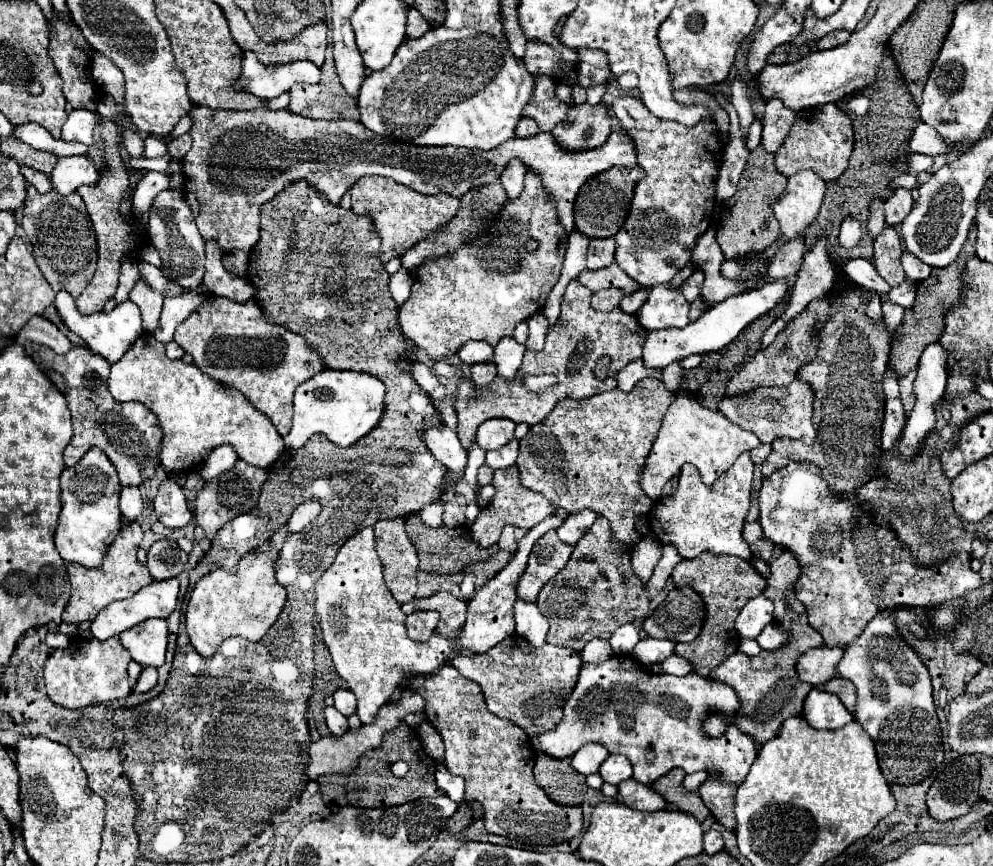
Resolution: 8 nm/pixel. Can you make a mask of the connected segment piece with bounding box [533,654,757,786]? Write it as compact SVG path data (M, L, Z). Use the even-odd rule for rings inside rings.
M615 654L601 664L583 664L577 686L565 704L565 716L561 724L555 730L535 738L533 748L553 758L567 758L567 756L573 756L579 750L579 746L597 742L597 744L603 744L611 754L625 754L633 764L635 778L643 784L653 784L655 780L665 776L671 768L683 768L685 772L703 770L707 774L719 776L719 780L727 784L731 782L739 786L745 780L757 756L757 746L753 738L745 736L737 726L729 726L725 736L721 738L709 738L701 730L703 718L709 716L711 712L733 716L737 710L739 710L739 700L733 688L729 688L727 684L711 682L699 674L689 674L683 678L669 676L669 674L651 674L631 654L625 654L625 656ZM649 750L653 750L655 754L655 762L651 764L647 762Z

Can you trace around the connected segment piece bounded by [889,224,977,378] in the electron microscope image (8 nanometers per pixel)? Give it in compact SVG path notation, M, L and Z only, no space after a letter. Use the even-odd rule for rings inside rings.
M973 224L971 232L969 232L969 238L963 244L961 256L953 264L949 264L945 268L933 268L931 270L931 276L927 280L917 282L917 298L915 298L915 304L909 306L909 308L905 308L905 316L903 316L901 330L897 328L895 340L893 340L893 346L891 346L889 370L893 370L897 378L903 378L907 372L915 370L917 368L917 362L919 362L919 356L925 350L925 346L929 346L929 344L933 344L933 342L939 340L939 336L941 336L941 332L945 328L945 322L943 322L945 312L959 302L961 288L963 288L961 272L963 272L965 262L971 256L971 250L975 246L975 234L977 232L975 232L975 224ZM965 254L969 254L969 256L965 256Z

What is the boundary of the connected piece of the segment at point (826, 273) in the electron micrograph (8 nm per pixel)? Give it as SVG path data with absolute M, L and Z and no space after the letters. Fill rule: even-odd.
M821 236L815 248L811 248L805 254L805 260L801 264L801 270L797 274L797 282L791 294L789 308L767 328L761 342L761 350L767 348L775 340L775 336L787 326L787 322L795 318L811 300L823 298L833 288L833 282L835 282L835 270L827 256L827 236Z

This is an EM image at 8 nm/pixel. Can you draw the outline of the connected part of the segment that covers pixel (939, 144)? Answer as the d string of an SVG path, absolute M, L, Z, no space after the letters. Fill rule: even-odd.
M919 122L913 132L913 138L909 142L909 150L921 152L927 156L941 156L941 154L949 154L949 152L959 152L961 148L953 148L953 144L945 144L945 140L941 140L937 136L937 132L933 132L933 128Z

